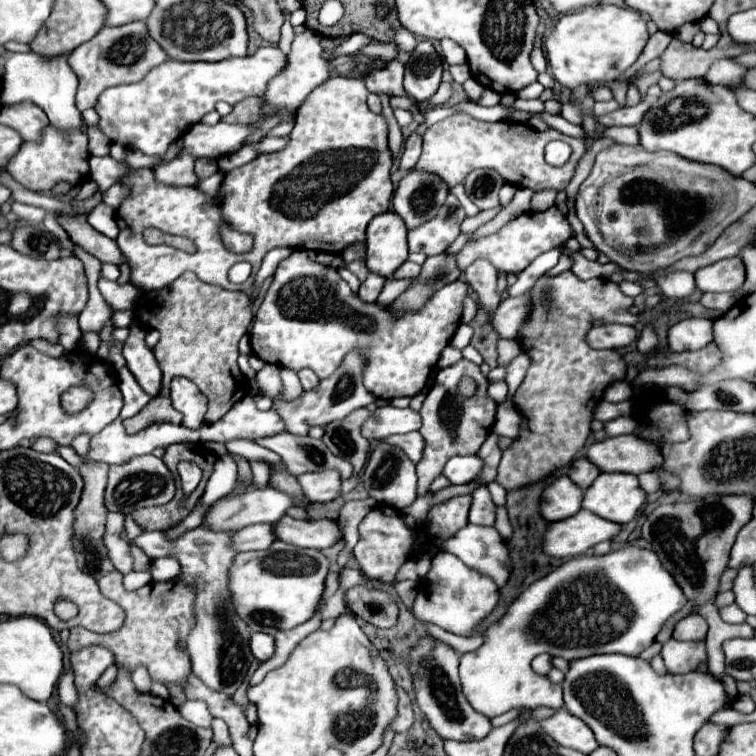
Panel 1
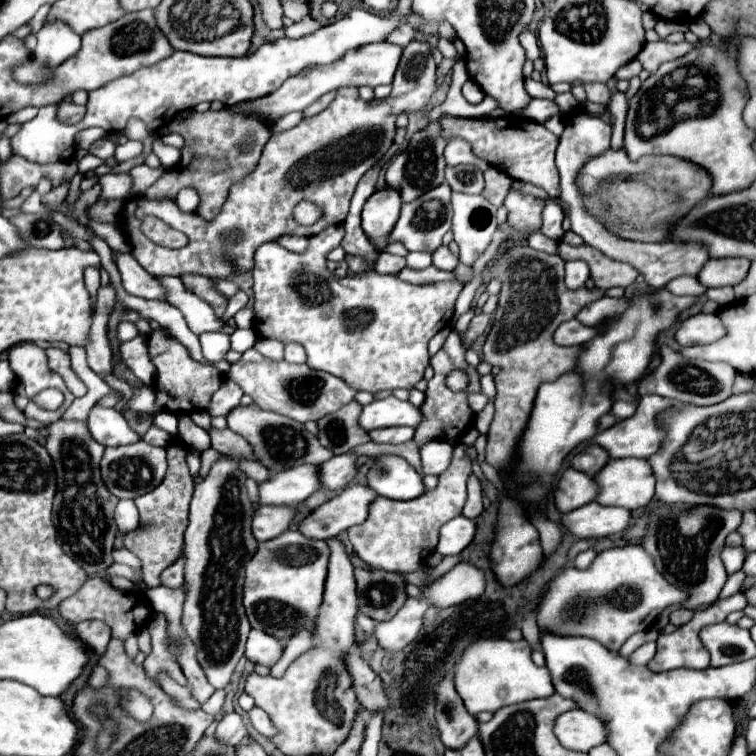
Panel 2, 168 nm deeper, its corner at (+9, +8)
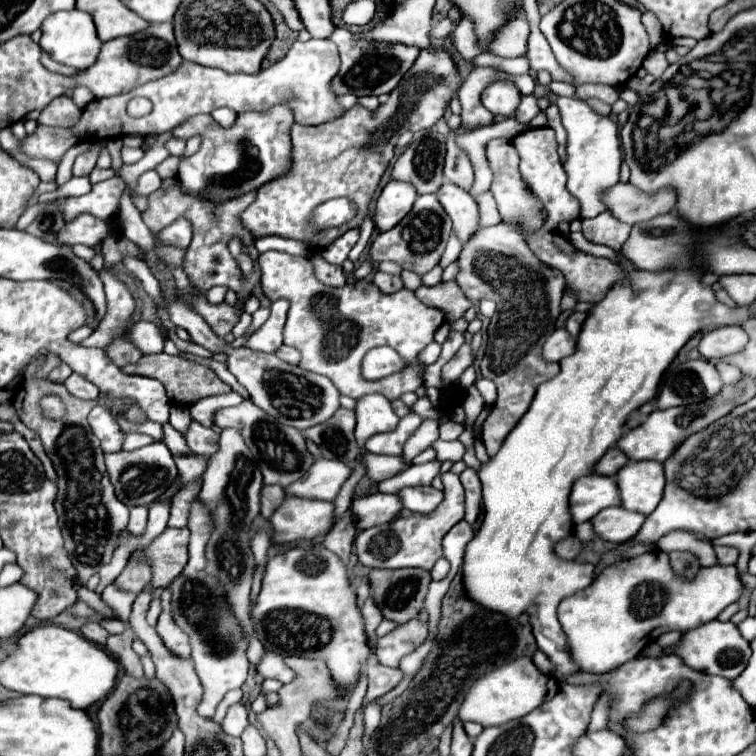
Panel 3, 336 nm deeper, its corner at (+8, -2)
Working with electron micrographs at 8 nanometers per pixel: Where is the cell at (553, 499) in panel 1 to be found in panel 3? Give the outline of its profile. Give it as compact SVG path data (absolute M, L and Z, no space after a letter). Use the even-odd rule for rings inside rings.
M582 476L574 482L570 492L570 514L574 524L582 524L602 508L618 506L618 488L614 478Z

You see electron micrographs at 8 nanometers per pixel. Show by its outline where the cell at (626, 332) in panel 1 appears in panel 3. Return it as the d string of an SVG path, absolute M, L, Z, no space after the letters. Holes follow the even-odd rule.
M558 328L554 334L550 334L550 338L544 344L544 358L560 362L562 358L574 354L574 350L576 350L576 340L570 336L568 330Z

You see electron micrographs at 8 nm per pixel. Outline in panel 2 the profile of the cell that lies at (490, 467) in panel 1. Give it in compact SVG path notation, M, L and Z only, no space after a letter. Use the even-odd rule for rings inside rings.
M465 444L453 452L449 468L439 476L435 490L425 492L415 500L391 500L379 496L369 508L369 520L349 528L349 542L355 554L371 568L389 572L417 572L425 566L425 558L435 550L439 528L451 518L459 516L467 498L465 482L471 474L471 460L465 454Z

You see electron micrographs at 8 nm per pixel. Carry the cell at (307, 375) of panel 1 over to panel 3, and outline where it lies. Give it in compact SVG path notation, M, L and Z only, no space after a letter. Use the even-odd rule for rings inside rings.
M282 346L282 350L278 350L276 356L278 356L280 360L288 362L288 364L294 364L294 366L300 364L300 352L298 352L296 348L292 348L292 346Z

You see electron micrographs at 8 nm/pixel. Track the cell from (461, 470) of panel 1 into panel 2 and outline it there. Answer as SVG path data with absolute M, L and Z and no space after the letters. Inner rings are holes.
M431 440L423 446L421 450L423 454L423 474L441 474L445 472L445 468L451 462L451 454L453 454L453 446L445 440Z

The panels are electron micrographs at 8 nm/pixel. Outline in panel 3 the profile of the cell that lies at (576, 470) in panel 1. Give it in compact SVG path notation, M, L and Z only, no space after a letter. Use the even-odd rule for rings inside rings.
M610 448L596 464L592 474L600 474L600 476L616 476L616 472L628 462L628 458L618 450L618 448Z

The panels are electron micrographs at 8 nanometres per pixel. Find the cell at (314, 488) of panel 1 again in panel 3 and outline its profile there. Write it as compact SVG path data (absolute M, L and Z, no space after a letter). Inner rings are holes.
M364 454L364 476L368 476L374 482L382 482L394 474L398 474L404 468L404 462L400 456L382 456L382 454Z

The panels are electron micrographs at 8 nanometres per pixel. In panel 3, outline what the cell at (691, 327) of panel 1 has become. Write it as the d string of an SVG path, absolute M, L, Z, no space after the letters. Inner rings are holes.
M720 326L702 336L698 344L698 352L706 360L722 358L740 352L746 346L746 342L748 342L746 332L740 326Z

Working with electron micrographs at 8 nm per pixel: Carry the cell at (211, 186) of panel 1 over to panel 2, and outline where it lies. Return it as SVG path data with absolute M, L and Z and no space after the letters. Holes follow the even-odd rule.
M183 188L177 194L175 204L181 208L181 212L195 212L197 204L199 204L199 196L197 196L197 192L193 188Z

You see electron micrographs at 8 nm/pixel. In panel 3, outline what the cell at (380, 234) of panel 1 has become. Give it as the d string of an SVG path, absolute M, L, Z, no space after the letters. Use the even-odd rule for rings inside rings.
M390 180L386 188L380 192L374 210L374 224L380 232L394 228L414 204L416 190L408 182L394 182Z

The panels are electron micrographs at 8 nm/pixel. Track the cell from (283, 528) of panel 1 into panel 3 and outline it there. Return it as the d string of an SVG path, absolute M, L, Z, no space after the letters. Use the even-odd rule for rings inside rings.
M376 492L354 500L350 510L352 514L356 514L356 528L366 530L366 528L390 522L402 510L402 504L398 502L396 494Z

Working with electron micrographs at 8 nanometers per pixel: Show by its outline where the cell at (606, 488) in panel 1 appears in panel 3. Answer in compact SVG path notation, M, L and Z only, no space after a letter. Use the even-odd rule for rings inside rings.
M628 462L616 474L622 508L650 514L658 506L664 490L664 470L660 462Z

